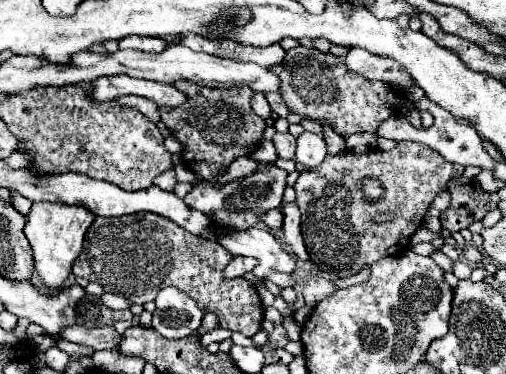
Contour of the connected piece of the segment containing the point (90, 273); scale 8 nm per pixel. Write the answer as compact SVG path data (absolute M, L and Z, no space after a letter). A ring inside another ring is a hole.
M134 213L122 217L96 217L84 237L84 249L72 265L76 277L96 281L108 293L120 293L130 303L154 301L158 289L168 285L178 287L190 295L202 311L218 315L222 329L240 331L252 337L260 331L264 319L262 301L256 287L246 279L226 279L224 267L232 255L220 249L218 243L210 243L202 237L186 233L174 221L154 213ZM228 305L228 307L226 307Z

